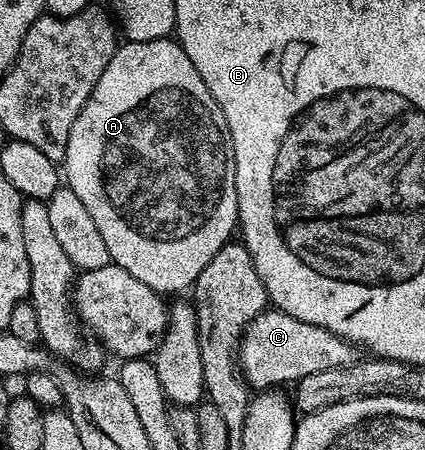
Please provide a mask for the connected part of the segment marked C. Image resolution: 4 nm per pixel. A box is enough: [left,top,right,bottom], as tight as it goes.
[237,307,359,391]

